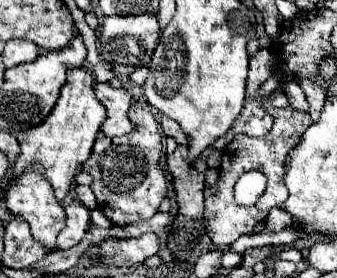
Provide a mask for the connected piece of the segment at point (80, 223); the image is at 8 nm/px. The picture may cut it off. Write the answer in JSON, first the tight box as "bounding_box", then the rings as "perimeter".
{"bounding_box":[57,199,91,249],"perimeter":[[[77,199],[71,205],[67,205],[65,211],[67,211],[67,223],[65,223],[65,229],[57,235],[59,249],[75,247],[83,239],[83,235],[87,233],[89,225],[91,225],[89,209],[85,205],[81,205]]]}

